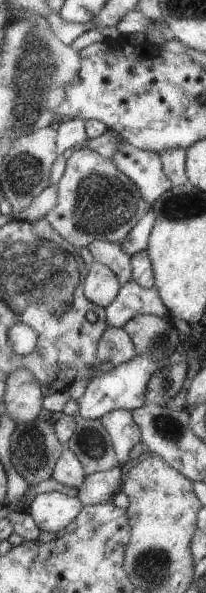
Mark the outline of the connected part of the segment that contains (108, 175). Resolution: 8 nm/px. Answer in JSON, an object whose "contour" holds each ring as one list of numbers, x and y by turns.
{"contour":[[85,146,73,149,56,183,56,203,44,219,77,250,93,240,121,244,131,227,149,210,149,204,141,198,137,186,121,170,117,170,111,159,103,158]]}

